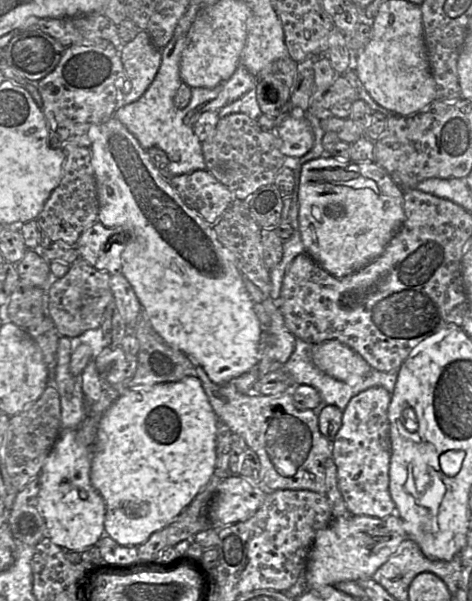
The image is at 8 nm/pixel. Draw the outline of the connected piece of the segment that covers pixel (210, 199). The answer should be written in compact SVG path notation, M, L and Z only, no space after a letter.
M208 170L174 175L169 183L183 202L213 225L236 199Z

